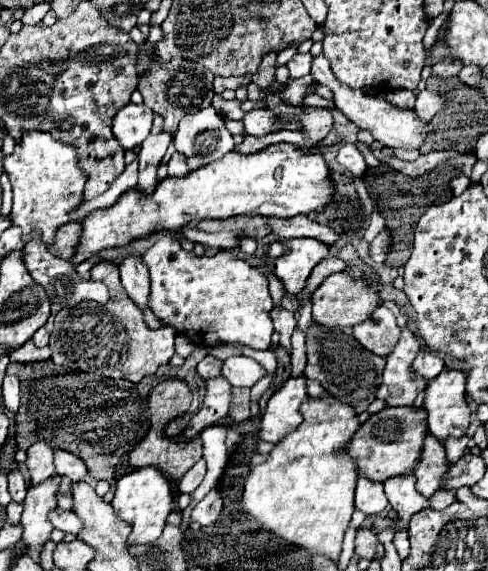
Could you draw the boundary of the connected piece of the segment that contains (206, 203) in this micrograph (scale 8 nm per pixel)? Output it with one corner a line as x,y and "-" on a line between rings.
273,144
249,156
229,152
185,178
161,180
153,194
129,190
115,206
91,212
83,222
83,236
73,256
73,266
105,248
127,246
131,240
155,230
179,230
203,218
231,218
237,214
293,218
297,214
321,212
333,200
333,180
329,174
331,168
319,152
301,152
293,144

